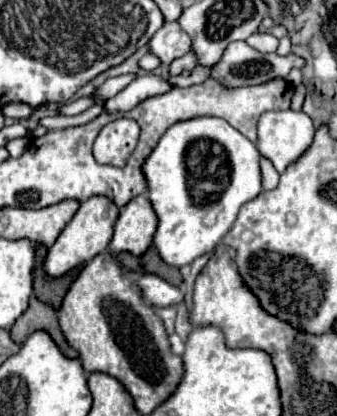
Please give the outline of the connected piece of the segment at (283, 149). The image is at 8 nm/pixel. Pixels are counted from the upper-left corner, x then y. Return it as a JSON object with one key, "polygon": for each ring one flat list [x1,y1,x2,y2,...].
{"polygon":[[293,109,263,113,257,123,257,129,259,129,257,149,263,157,267,157,275,165,279,173,283,173,293,161,297,161,297,157,301,157,301,153,305,153,305,149,309,149,315,135,315,125,311,117,305,115,303,111,293,111]]}

